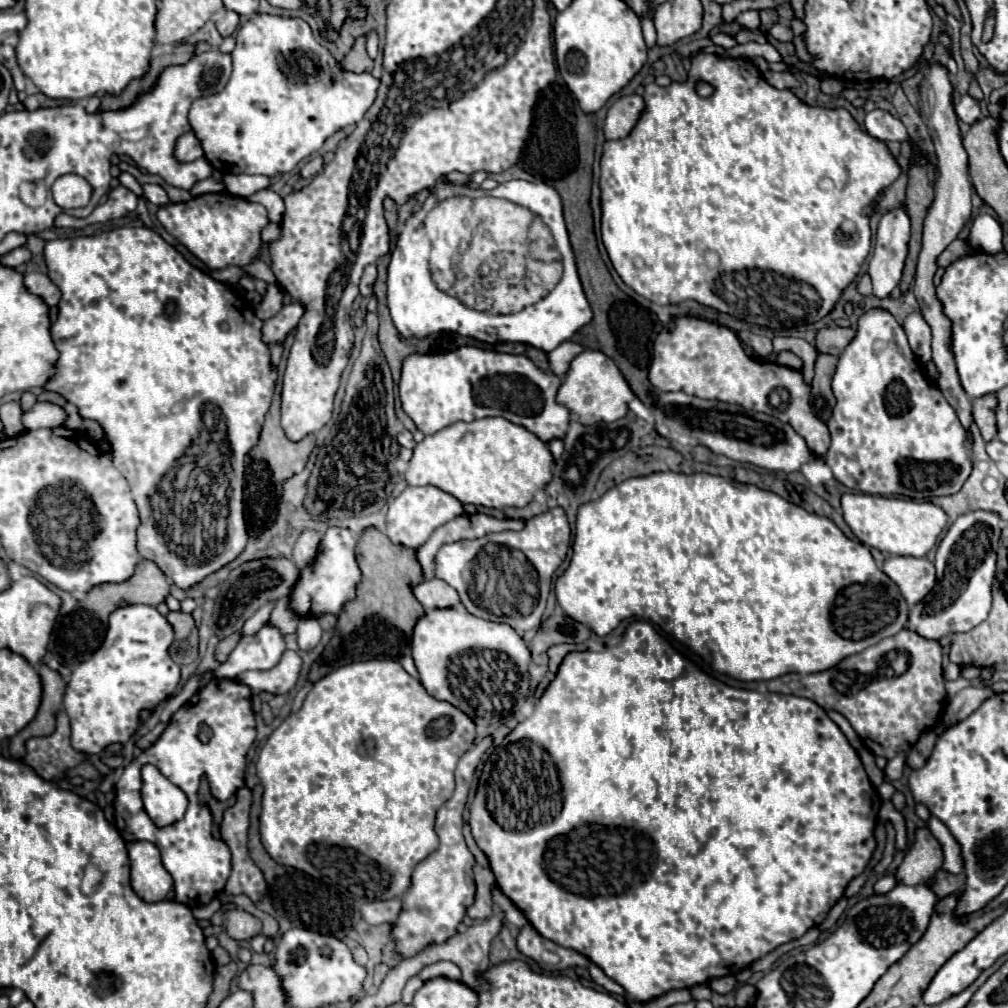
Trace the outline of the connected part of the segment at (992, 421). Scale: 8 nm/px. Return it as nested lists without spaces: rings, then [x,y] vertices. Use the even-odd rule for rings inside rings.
[[[983,396],[981,400],[975,400],[975,404],[973,404],[973,418],[975,418],[985,442],[991,442],[997,436],[995,408],[997,408],[995,396]]]

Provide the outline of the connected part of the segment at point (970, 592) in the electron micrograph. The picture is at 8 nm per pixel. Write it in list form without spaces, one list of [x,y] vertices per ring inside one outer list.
[[[973,510],[973,512],[965,512],[965,514],[961,514],[961,516],[951,524],[947,536],[941,540],[941,544],[939,544],[939,548],[937,548],[935,568],[937,568],[937,578],[939,578],[939,580],[937,580],[935,588],[929,592],[929,596],[927,596],[921,604],[915,604],[915,606],[911,608],[911,612],[909,612],[909,626],[907,626],[907,628],[909,628],[909,630],[915,630],[915,632],[921,634],[923,638],[929,638],[929,640],[941,640],[945,634],[951,634],[951,632],[969,632],[971,628],[975,628],[977,624],[981,624],[981,622],[987,618],[989,610],[991,610],[991,584],[993,584],[993,578],[995,578],[995,562],[997,562],[999,540],[1001,540],[1001,518],[999,518],[999,514],[989,512],[989,510]]]

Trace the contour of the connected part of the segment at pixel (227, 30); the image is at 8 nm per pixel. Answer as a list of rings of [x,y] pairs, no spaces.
[[[225,10],[223,20],[219,20],[219,22],[217,22],[217,30],[219,30],[219,34],[221,34],[223,38],[227,38],[227,36],[235,34],[237,26],[239,26],[239,14],[237,14],[237,12],[233,12],[233,10]]]

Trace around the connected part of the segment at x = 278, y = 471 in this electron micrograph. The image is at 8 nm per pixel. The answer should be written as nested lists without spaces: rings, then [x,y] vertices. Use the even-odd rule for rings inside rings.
[[[273,400],[263,424],[261,438],[257,446],[249,452],[247,464],[249,466],[253,462],[267,464],[271,478],[283,484],[287,478],[299,474],[305,468],[313,446],[315,436],[307,436],[301,442],[291,442],[285,436],[285,432],[279,426],[279,400]]]

